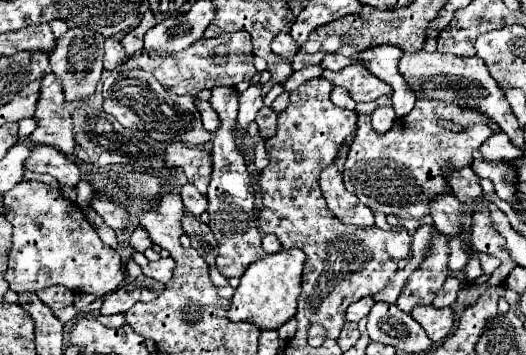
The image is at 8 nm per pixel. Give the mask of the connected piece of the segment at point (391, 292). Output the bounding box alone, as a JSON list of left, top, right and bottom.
[372,268,412,302]

